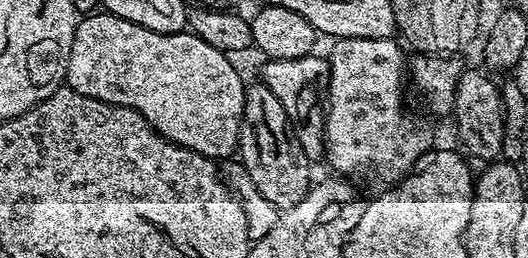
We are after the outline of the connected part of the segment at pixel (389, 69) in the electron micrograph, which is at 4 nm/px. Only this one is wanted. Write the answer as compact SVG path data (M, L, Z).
M373 37L332 42L331 76L325 88L323 150L325 163L336 176L366 175L387 183L383 185L394 185L428 154L422 125L403 108L404 48L395 42L394 38Z

